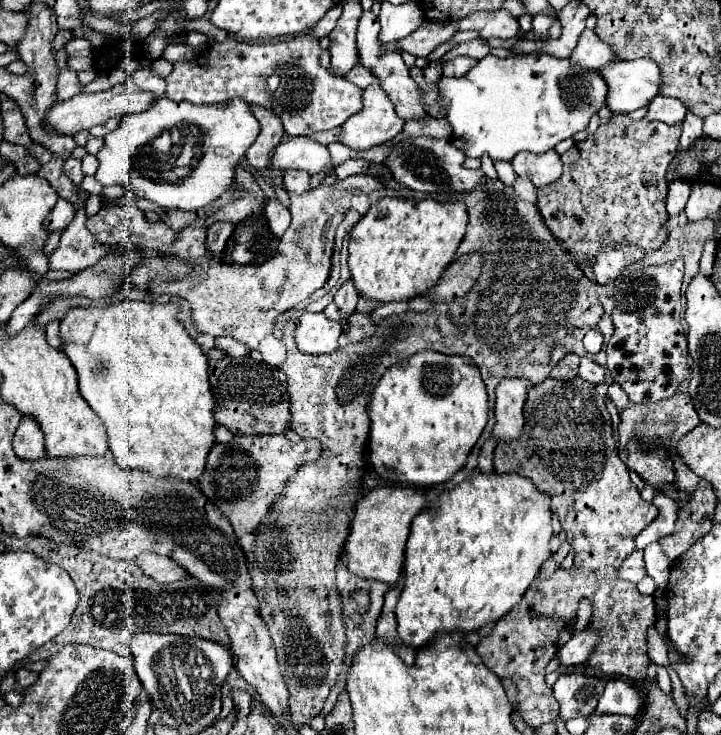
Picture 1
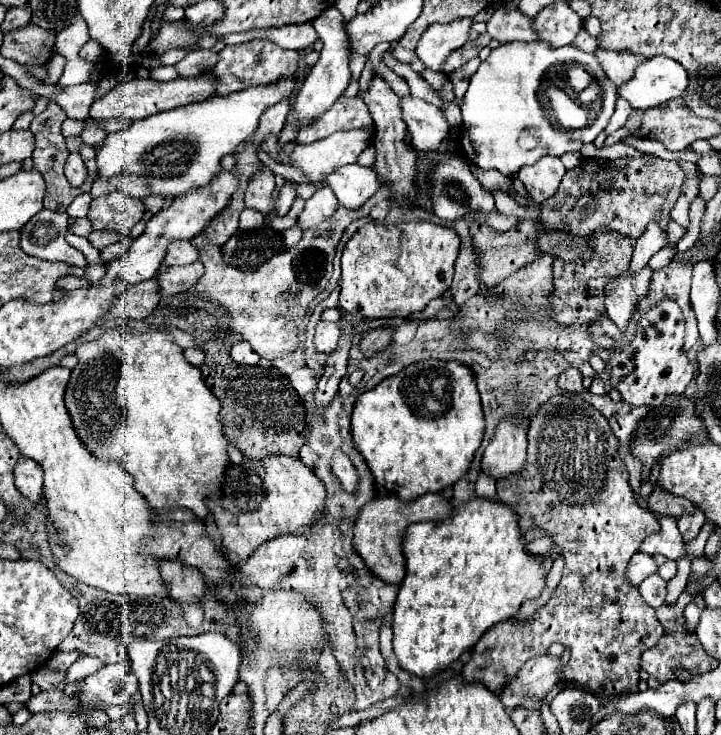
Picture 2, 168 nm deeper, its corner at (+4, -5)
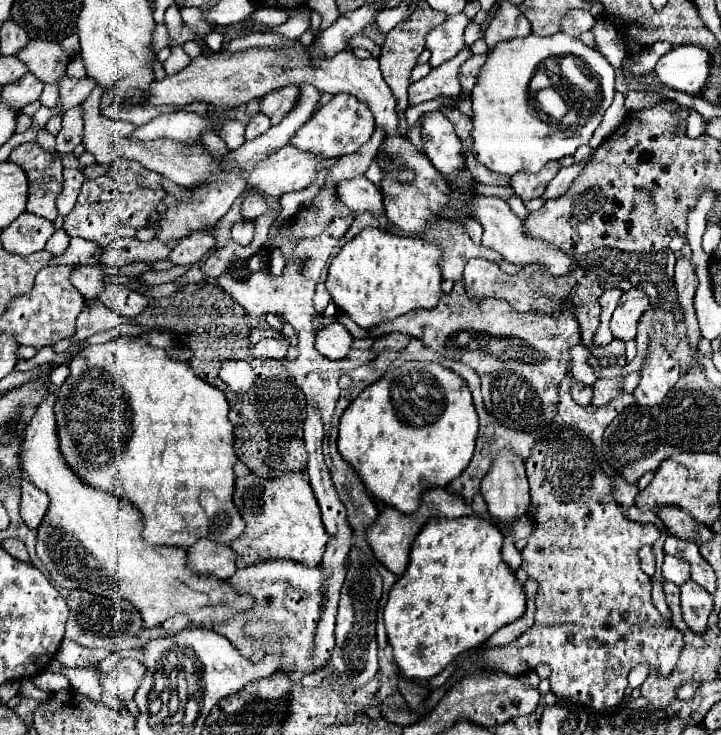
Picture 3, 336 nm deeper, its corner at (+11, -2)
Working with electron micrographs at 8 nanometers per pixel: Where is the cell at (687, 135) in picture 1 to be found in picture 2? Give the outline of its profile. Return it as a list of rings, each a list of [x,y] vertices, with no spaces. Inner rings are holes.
[[[660,221],[648,223],[648,229],[636,241],[636,249],[630,261],[630,271],[642,269],[650,261],[650,257],[656,255],[666,245],[666,241],[668,241],[668,233],[660,229]]]

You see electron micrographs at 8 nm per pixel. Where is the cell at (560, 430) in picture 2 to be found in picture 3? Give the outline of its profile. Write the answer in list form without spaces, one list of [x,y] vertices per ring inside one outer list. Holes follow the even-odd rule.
[[[561,430],[555,434],[555,440],[539,442],[525,462],[525,468],[531,486],[529,514],[535,530],[527,538],[529,546],[521,552],[521,568],[529,580],[539,584],[535,624],[507,646],[479,648],[475,652],[485,666],[499,666],[511,675],[525,673],[539,662],[547,662],[551,666],[551,692],[559,700],[583,704],[597,712],[613,710],[623,700],[629,672],[637,664],[649,664],[665,678],[675,670],[679,652],[683,650],[681,632],[665,622],[653,606],[651,580],[639,568],[639,550],[659,540],[661,530],[655,524],[625,518],[623,508],[613,500],[611,478],[601,470],[591,444],[577,438],[575,430]]]

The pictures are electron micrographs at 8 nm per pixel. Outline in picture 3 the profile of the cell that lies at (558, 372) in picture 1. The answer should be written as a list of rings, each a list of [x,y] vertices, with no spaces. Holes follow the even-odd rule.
[[[575,384],[571,388],[571,396],[579,406],[589,406],[591,398],[593,398],[593,386],[583,386],[583,384]]]

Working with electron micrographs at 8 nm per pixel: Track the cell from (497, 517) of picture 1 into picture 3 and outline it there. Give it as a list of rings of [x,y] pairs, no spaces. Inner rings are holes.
[[[465,516],[465,518],[457,518],[457,520],[449,520],[449,518],[431,518],[423,530],[419,532],[419,536],[415,538],[413,546],[411,546],[411,562],[405,570],[405,574],[393,584],[387,606],[385,606],[385,628],[387,628],[387,638],[389,644],[393,648],[393,656],[395,662],[401,670],[401,674],[409,680],[421,678],[421,680],[429,680],[433,676],[437,676],[439,672],[443,672],[447,668],[449,662],[453,662],[459,654],[469,652],[473,648],[479,648],[493,632],[497,632],[499,628],[503,628],[505,624],[511,624],[515,620],[519,620],[525,614],[525,594],[523,588],[515,582],[515,574],[509,570],[509,566],[501,560],[501,544],[503,544],[503,534],[499,530],[499,526],[495,522],[489,522],[485,518],[477,518],[477,516]]]

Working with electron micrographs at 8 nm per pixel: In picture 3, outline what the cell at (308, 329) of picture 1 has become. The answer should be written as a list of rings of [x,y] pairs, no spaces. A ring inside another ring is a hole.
[[[333,322],[317,332],[315,348],[321,356],[329,360],[343,360],[343,358],[349,358],[351,344],[353,344],[351,332],[343,324]]]

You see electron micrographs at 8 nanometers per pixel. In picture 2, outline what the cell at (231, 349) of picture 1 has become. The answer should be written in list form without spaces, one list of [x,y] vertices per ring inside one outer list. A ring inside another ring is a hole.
[[[246,341],[234,343],[232,349],[230,349],[230,355],[234,357],[236,363],[244,363],[244,365],[256,365],[258,359],[260,359],[260,357],[254,353],[254,349],[250,347],[250,343],[246,343]]]

